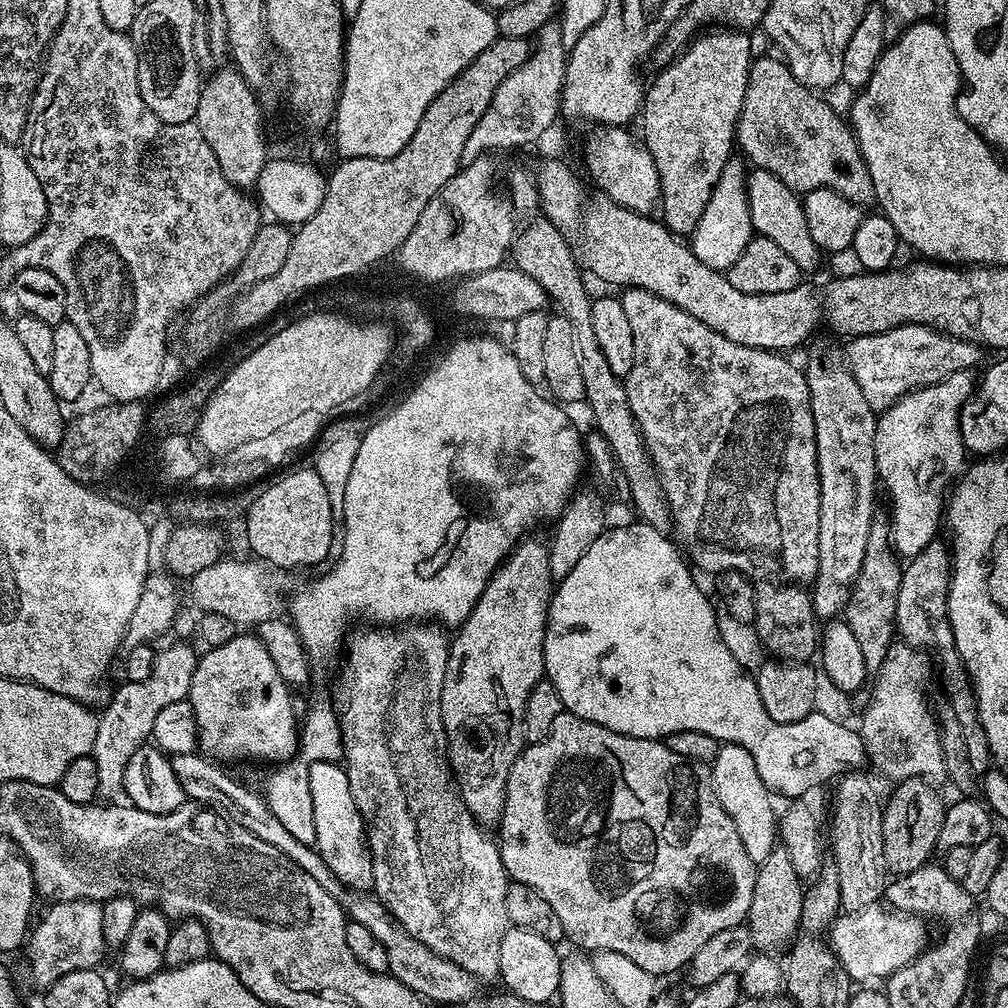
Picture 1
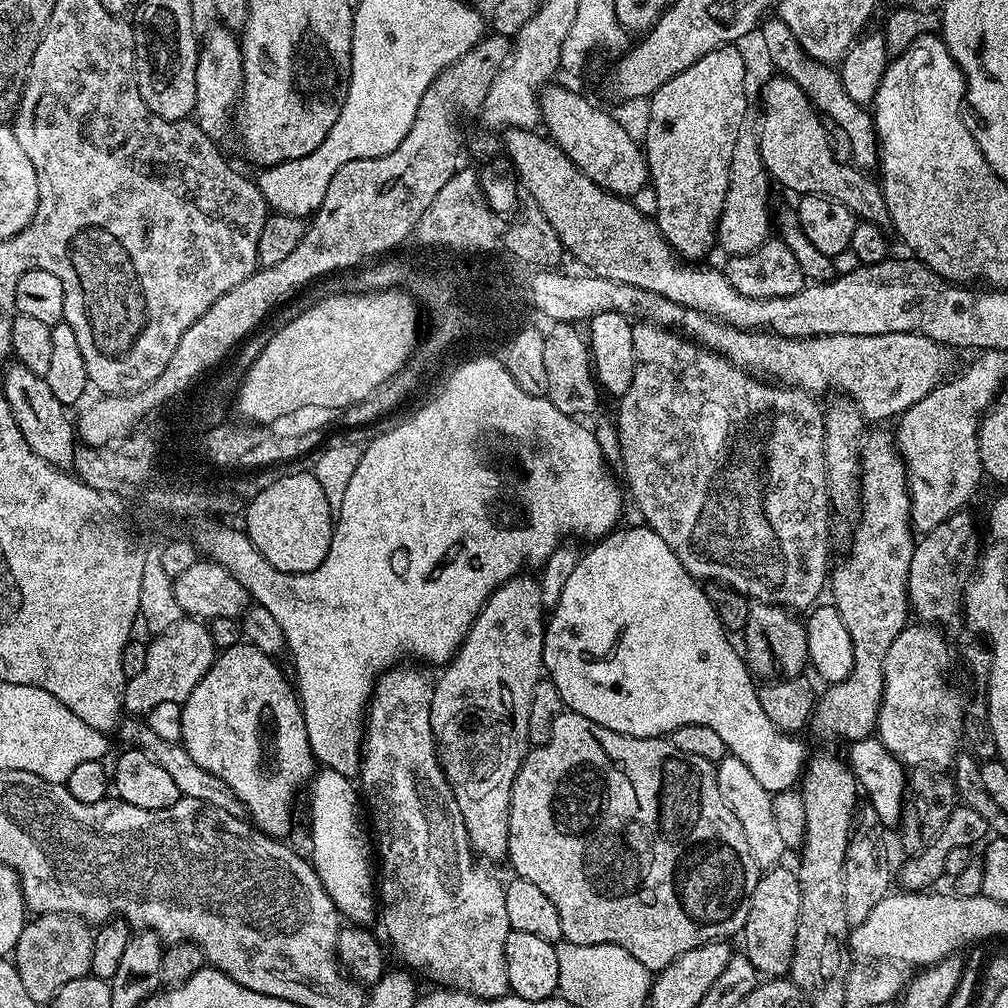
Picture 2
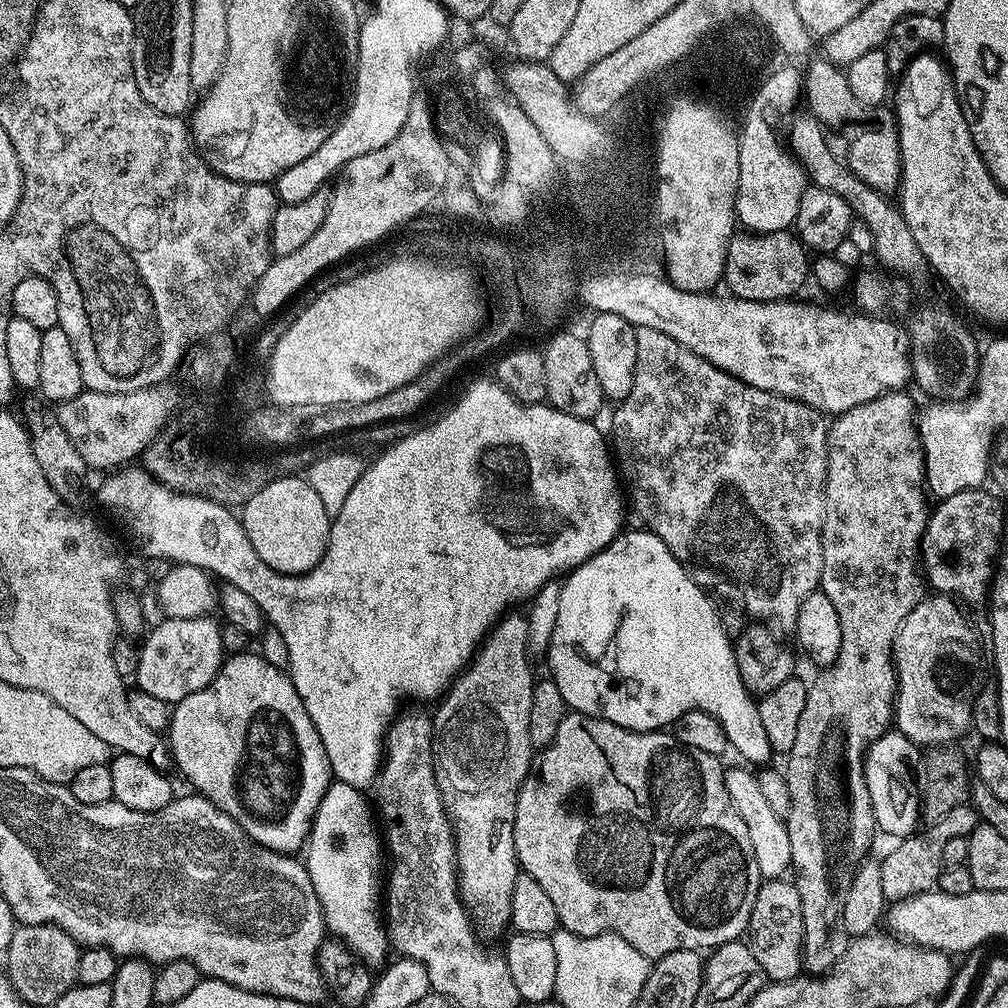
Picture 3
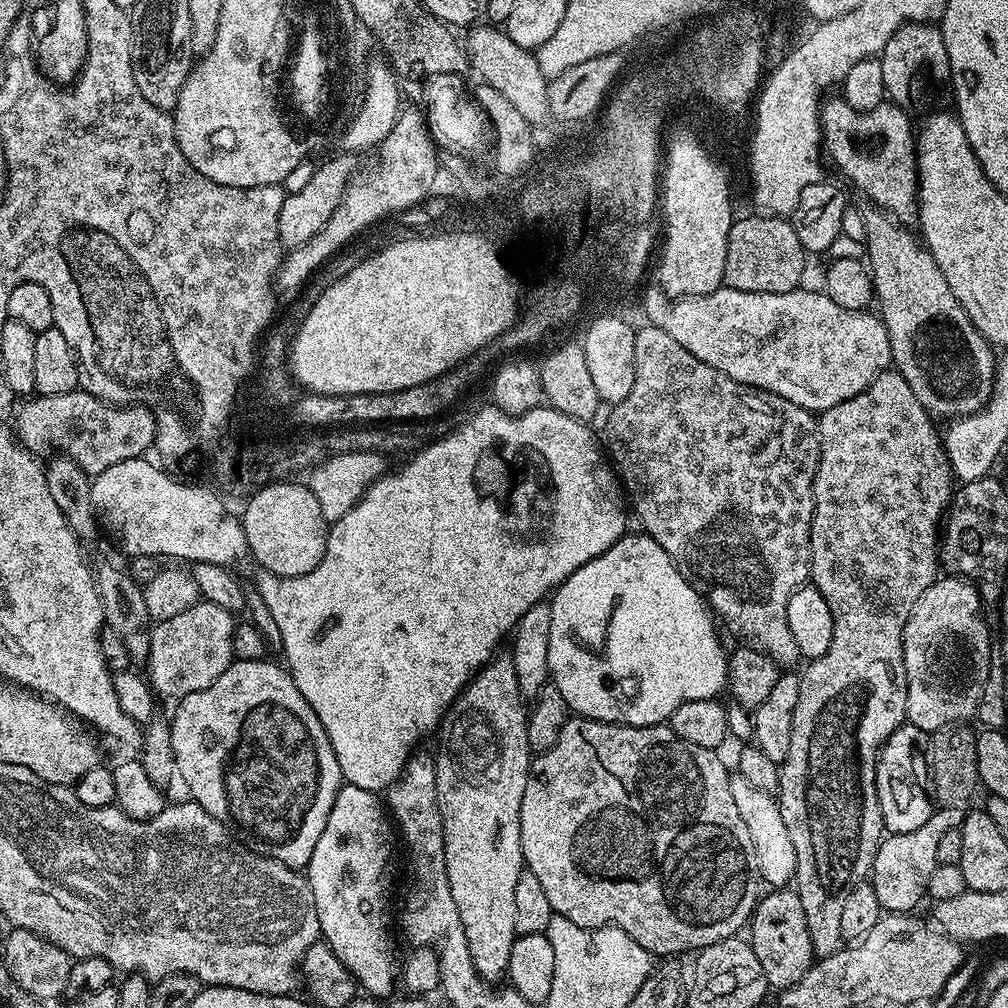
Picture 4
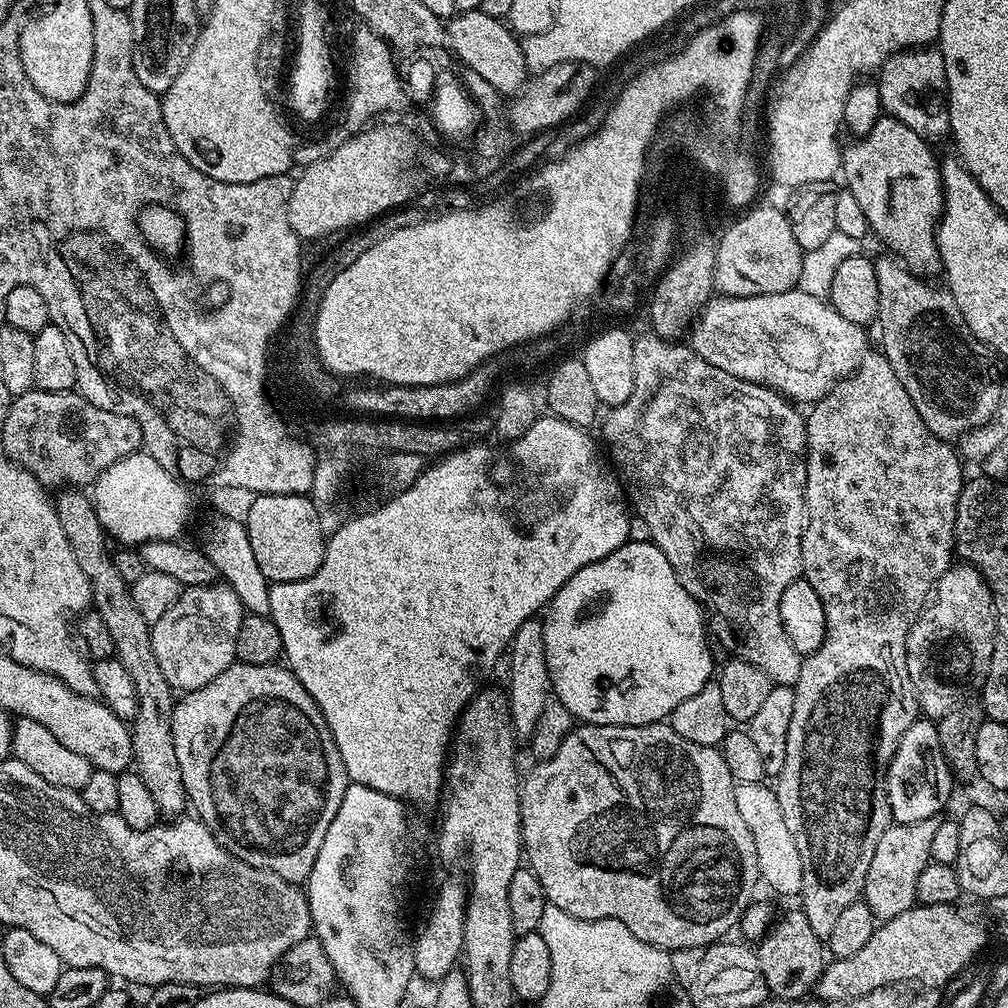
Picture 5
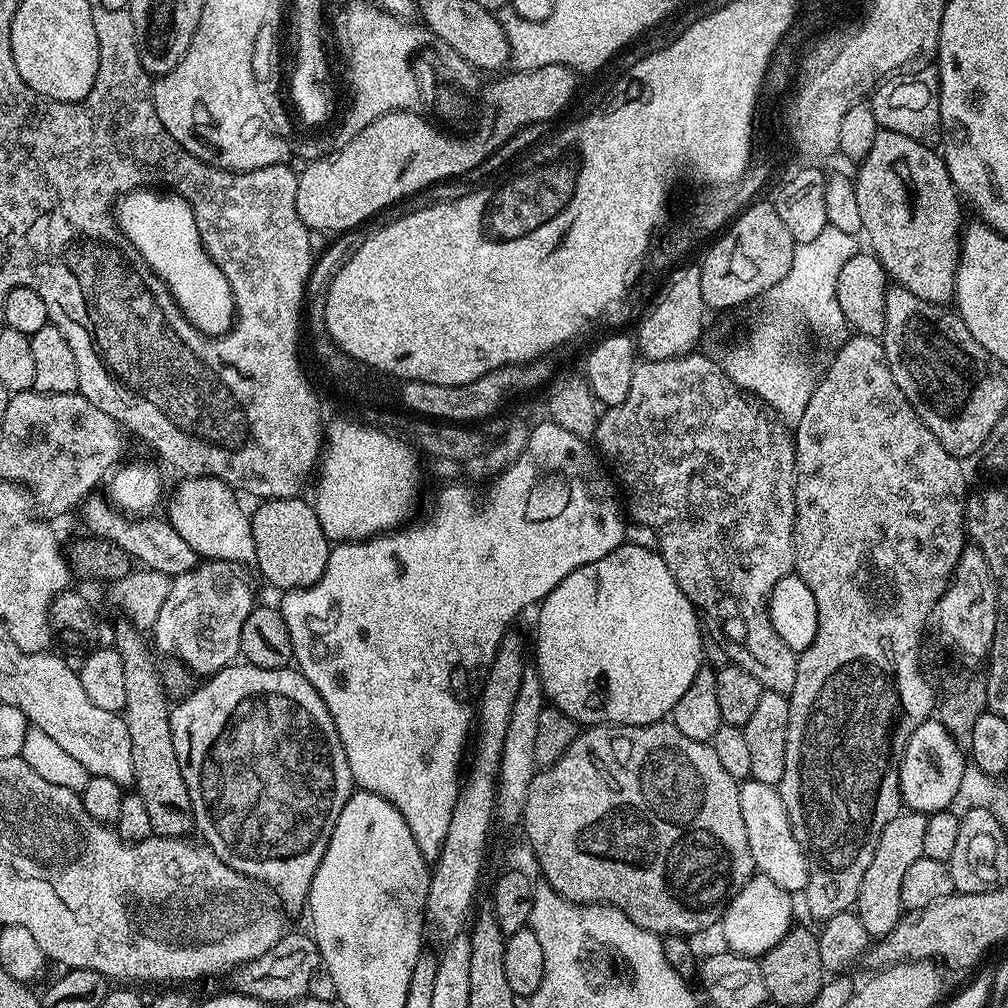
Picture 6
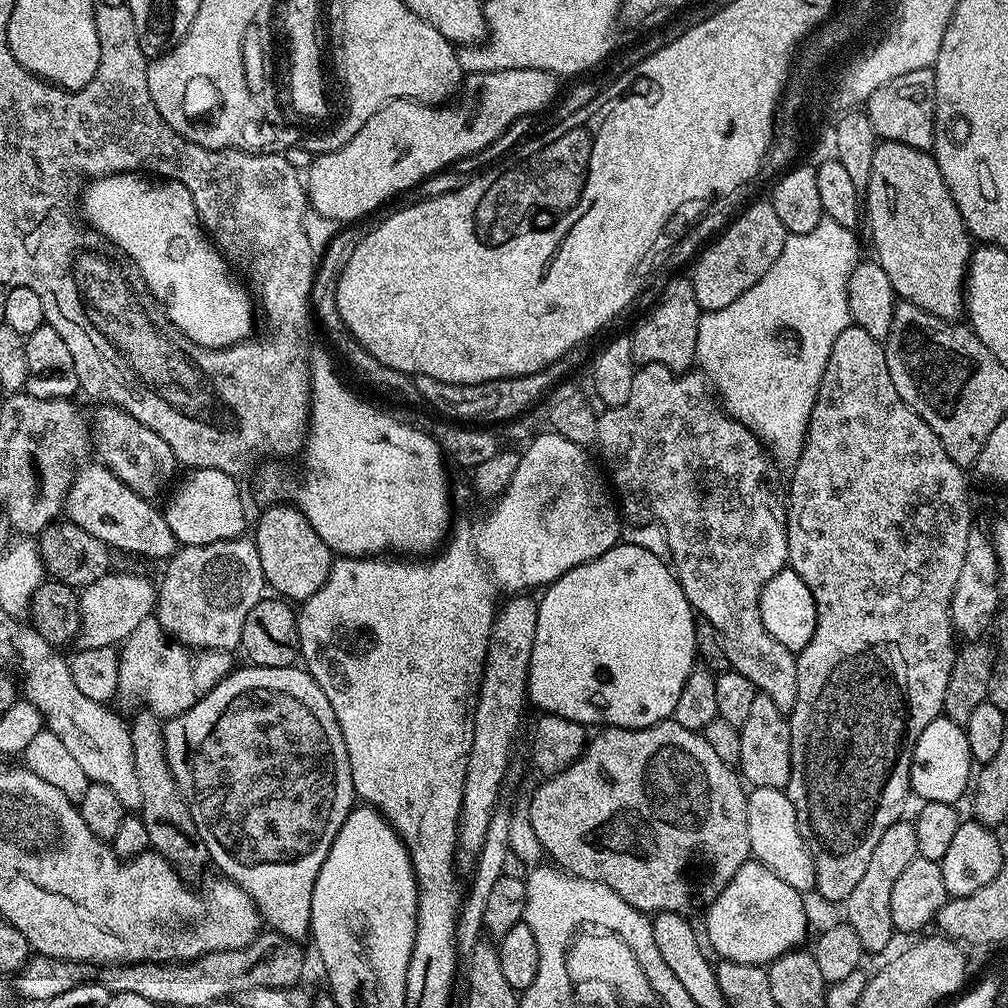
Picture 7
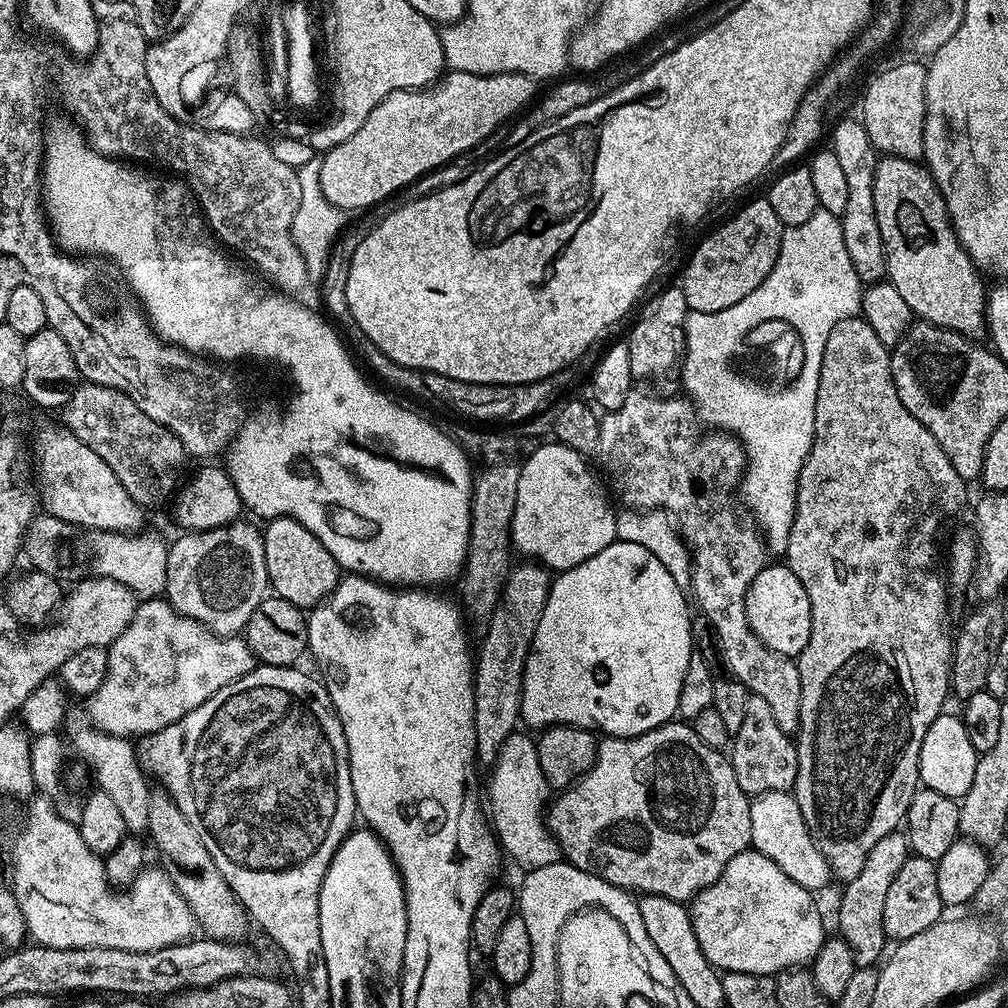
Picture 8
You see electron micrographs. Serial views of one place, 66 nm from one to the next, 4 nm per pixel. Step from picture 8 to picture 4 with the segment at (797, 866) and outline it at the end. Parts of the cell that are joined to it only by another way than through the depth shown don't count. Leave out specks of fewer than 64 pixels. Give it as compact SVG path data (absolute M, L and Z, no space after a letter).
M739 774L732 776L730 794L738 806L738 814L742 814L742 822L746 822L746 830L750 830L750 838L754 842L754 854L758 854L761 881L773 889L791 885L796 874L794 842L790 842L786 822L782 822L782 810L777 797L766 790L758 790L758 786L746 782L746 778L742 778Z

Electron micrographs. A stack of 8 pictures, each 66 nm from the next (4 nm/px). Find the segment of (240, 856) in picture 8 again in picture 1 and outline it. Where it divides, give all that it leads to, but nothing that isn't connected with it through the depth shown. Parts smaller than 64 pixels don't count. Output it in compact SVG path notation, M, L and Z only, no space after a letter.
M237 634L230 642L208 648L205 653L197 659L187 699L194 706L199 747L217 762L283 762L296 755L298 712L296 716L292 709L293 693L278 674L278 666L274 666L274 658L270 658L270 650L266 650L260 637Z

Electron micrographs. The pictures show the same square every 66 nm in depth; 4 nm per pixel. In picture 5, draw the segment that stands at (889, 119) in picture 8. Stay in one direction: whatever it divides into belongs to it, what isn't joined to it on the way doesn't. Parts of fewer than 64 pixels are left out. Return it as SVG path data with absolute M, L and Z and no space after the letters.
M921 46L894 53L878 69L878 83L880 106L887 115L898 118L898 122L910 126L914 134L929 142L936 142L939 136L949 135L946 62L939 47Z

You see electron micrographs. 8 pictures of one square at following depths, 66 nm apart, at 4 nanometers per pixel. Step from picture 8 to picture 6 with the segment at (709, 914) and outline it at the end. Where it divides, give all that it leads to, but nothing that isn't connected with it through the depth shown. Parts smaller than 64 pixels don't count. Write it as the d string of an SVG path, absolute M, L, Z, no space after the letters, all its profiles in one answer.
M756 874L752 879L742 886L742 890L736 893L728 902L728 907L724 909L724 915L718 925L718 932L724 935L727 951L737 952L739 956L751 956L759 958L765 956L774 946L778 946L778 942L782 942L782 938L786 938L786 934L794 926L792 920L792 900L793 893L782 890L782 886L774 886L774 882L770 882L770 878Z

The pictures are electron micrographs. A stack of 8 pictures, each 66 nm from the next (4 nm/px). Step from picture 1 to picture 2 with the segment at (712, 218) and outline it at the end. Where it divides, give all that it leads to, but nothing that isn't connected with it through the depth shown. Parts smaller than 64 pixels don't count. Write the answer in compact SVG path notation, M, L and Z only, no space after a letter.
M748 126L741 127L738 142L734 142L724 209L716 223L716 239L728 256L750 254L770 239L768 227L773 227L774 220L770 212L768 216L768 184L770 177L760 157L757 133L753 129L751 132Z

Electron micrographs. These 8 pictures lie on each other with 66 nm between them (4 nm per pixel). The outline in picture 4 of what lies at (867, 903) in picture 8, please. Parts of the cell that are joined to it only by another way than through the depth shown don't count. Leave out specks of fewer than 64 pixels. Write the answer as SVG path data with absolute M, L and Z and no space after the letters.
M937 807L932 817L923 826L918 826L918 830L910 830L906 834L894 832L881 839L872 863L870 883L874 886L874 894L878 894L878 902L885 913L911 913L919 906L920 899L928 896L930 874L934 874L937 866L938 841L942 834L946 834L946 830L959 828L965 815L963 807Z

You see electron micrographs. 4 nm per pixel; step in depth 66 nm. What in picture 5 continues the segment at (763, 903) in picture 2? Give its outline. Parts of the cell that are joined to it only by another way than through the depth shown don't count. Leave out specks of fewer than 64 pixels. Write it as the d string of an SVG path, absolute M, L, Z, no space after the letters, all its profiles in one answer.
M793 906L789 912L779 913L772 927L760 937L754 948L758 966L762 966L762 978L766 978L769 993L778 1000L803 1000L815 989L824 973L826 944L814 934L810 922L806 922L804 909Z

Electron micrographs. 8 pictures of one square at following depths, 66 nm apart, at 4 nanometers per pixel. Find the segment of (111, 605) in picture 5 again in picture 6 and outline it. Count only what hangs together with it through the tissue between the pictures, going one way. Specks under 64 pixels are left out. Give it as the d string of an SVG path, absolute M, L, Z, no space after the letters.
M120 618L112 628L111 643L122 658L122 670L126 674L126 706L122 715L126 722L126 730L130 730L135 793L146 802L146 810L150 813L150 826L155 835L187 837L194 828L190 790L186 790L186 778L182 778L182 766L178 766L178 753L174 750L174 734L170 734L170 699L168 700L170 692L162 679L161 669L159 667L156 669L156 664L152 661L153 649L150 647L149 637L131 620Z

